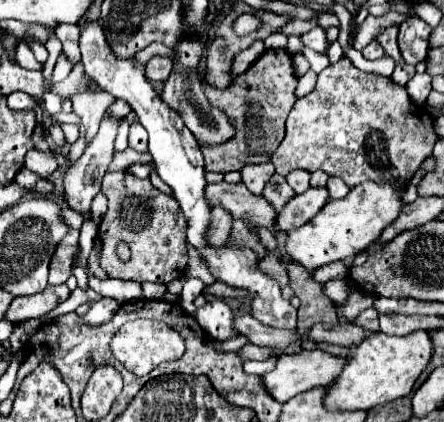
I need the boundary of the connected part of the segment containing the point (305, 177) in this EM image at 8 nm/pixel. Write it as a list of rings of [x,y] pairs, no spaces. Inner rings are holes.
[[[293,170],[287,176],[287,184],[295,190],[295,194],[305,192],[309,188],[309,180],[311,180],[311,172],[305,172],[305,170]]]

